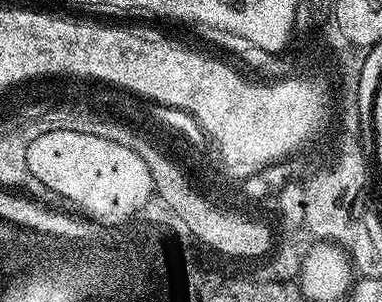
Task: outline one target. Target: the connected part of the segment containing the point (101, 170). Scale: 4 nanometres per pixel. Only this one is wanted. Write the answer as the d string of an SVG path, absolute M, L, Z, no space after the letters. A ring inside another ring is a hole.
M74 131L44 133L43 137L35 137L35 141L31 141L31 149L27 149L27 165L46 192L54 191L59 198L74 203L78 212L104 224L109 219L120 219L122 224L128 224L138 214L139 205L146 201L147 182L154 173L151 163L127 146L103 137L91 137L91 133Z

